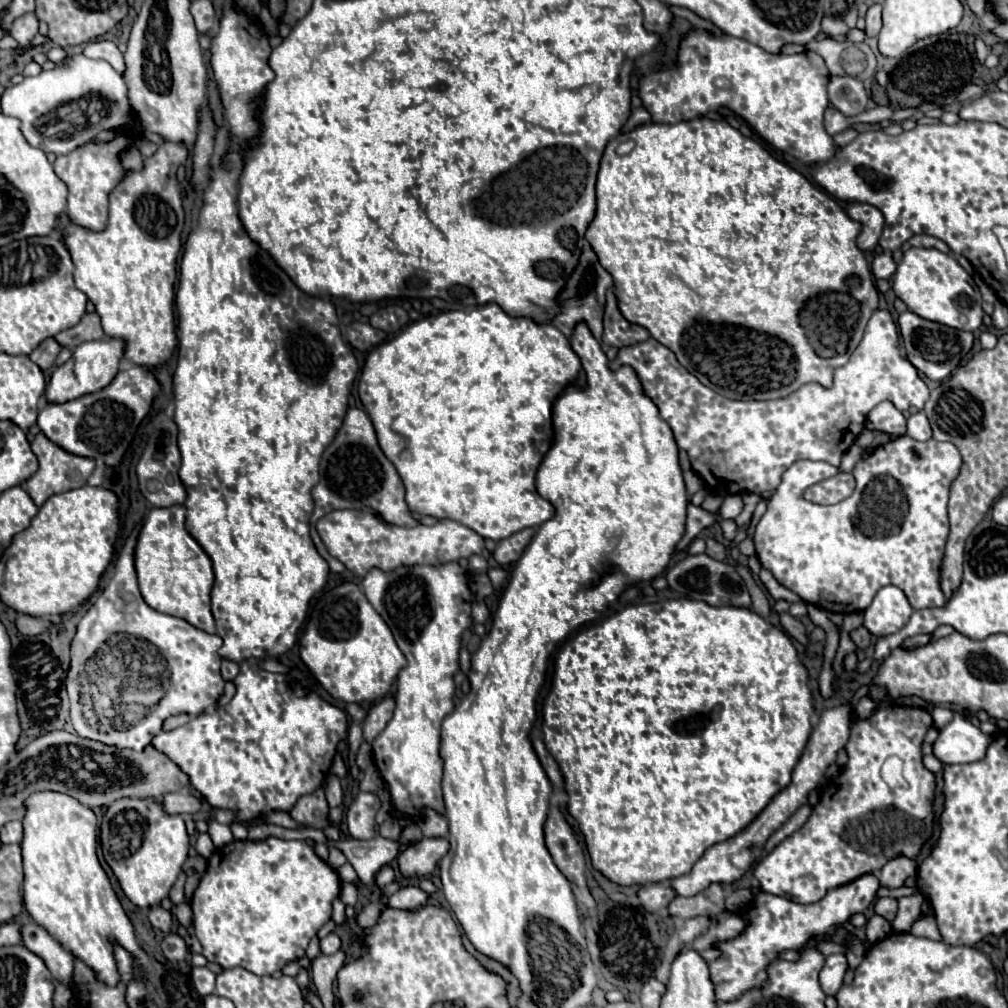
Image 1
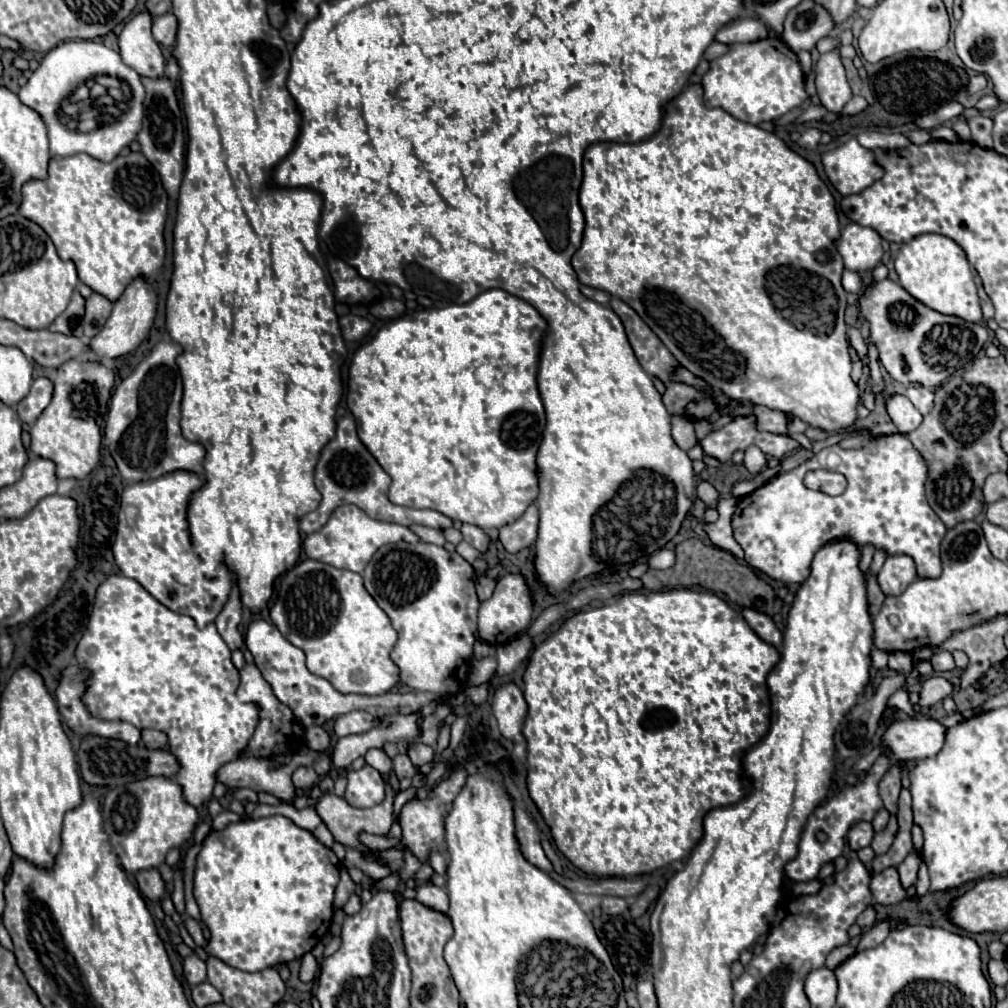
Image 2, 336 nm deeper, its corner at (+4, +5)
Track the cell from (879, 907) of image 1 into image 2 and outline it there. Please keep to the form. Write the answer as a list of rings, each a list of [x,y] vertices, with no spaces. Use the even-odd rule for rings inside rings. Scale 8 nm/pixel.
[[[887,867],[881,873],[873,875],[871,893],[873,893],[875,903],[879,903],[879,905],[899,903],[905,897],[905,889],[903,889],[903,885],[899,881],[897,869],[895,867]]]

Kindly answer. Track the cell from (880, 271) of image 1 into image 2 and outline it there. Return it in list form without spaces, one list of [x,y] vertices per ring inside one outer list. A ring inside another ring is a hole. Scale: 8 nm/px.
[[[843,271],[841,283],[843,283],[843,289],[845,289],[847,293],[859,293],[859,289],[863,287],[859,273],[853,273],[853,271]]]

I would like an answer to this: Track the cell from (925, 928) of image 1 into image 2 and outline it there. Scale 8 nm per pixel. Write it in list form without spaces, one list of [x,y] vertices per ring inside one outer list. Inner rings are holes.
[[[863,821],[863,823],[855,823],[853,827],[851,827],[851,831],[849,831],[849,847],[853,849],[853,851],[857,851],[857,849],[861,849],[861,847],[867,847],[867,845],[871,845],[871,841],[873,841],[873,827],[871,827],[871,823],[869,821]]]

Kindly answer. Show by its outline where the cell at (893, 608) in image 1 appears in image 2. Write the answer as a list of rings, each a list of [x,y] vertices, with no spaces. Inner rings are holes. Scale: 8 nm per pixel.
[[[887,555],[879,571],[879,585],[885,595],[901,595],[915,577],[915,561],[909,555]]]

